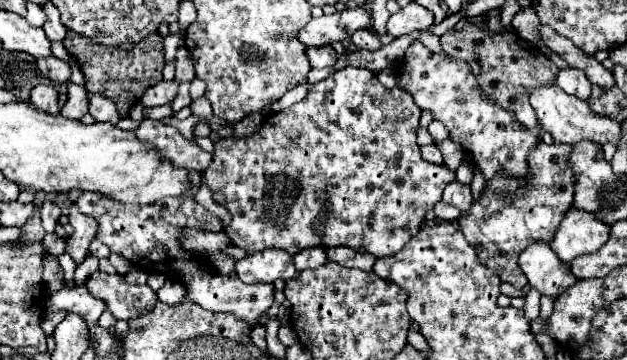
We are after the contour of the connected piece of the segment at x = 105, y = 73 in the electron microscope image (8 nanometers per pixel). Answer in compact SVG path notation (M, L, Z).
M68 32L62 44L70 52L70 56L80 64L80 70L86 78L86 90L90 94L100 94L112 100L122 118L128 118L130 108L136 102L140 102L140 98L150 86L154 86L156 82L162 82L162 68L164 68L164 46L162 44L164 40L158 32L148 34L132 50L120 50L114 46L106 46L78 32Z

